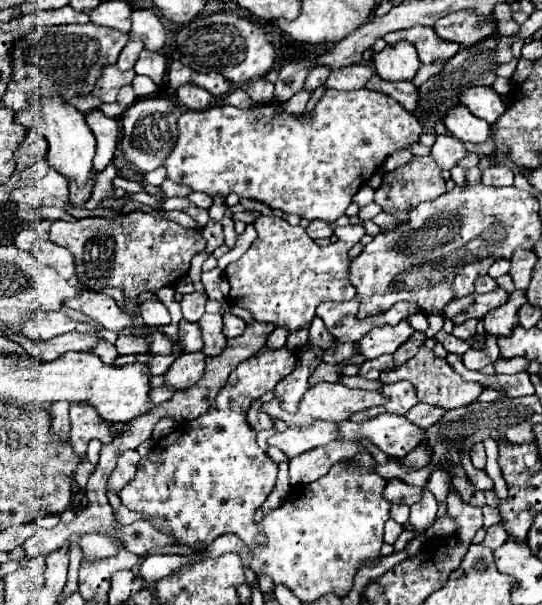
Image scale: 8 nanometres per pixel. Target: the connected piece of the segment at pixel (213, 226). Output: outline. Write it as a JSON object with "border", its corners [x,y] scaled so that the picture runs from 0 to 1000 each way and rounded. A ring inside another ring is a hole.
{"border":[[[387,362],[387,365],[380,369],[373,388],[376,388],[376,395],[384,398],[384,405],[380,405],[380,418],[384,418],[384,421],[391,421],[391,415],[395,415],[399,408],[413,405],[413,385],[410,385],[410,372],[406,372],[402,365],[391,365],[391,362]]]}

